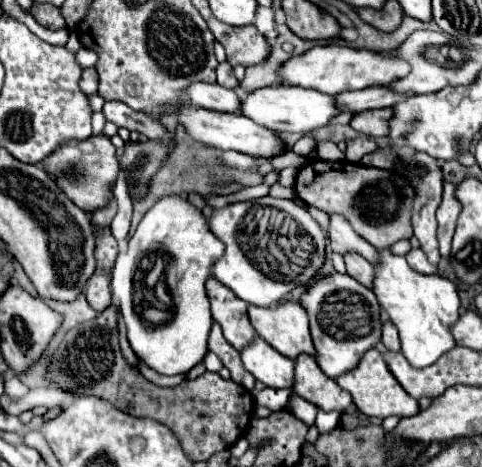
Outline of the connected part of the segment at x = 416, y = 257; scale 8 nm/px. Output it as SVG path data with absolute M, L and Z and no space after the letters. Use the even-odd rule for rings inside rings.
M411 250L405 258L407 258L407 262L409 262L409 266L411 266L413 270L417 270L417 272L421 272L421 274L437 274L437 266L433 266L433 264L427 260L427 256L425 256L423 250Z

